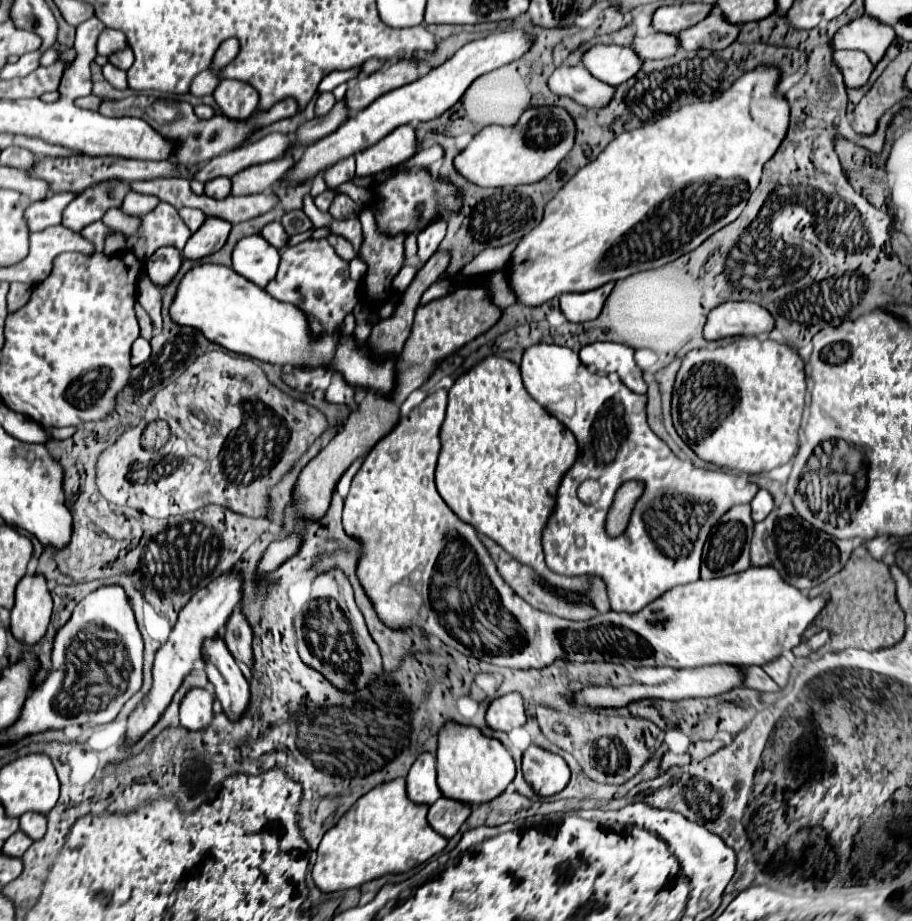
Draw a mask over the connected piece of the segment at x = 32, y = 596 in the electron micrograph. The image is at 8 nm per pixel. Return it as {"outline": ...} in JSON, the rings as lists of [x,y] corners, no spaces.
{"outline":[[[42,574],[24,576],[16,588],[16,604],[10,616],[10,628],[16,640],[24,644],[38,642],[50,622],[52,594]]]}

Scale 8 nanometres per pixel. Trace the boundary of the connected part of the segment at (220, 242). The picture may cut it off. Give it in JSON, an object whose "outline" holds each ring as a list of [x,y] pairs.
{"outline":[[[206,218],[206,222],[198,228],[196,234],[188,240],[184,248],[184,258],[186,260],[200,260],[208,254],[214,254],[226,244],[230,232],[230,224],[220,220],[220,218]]]}

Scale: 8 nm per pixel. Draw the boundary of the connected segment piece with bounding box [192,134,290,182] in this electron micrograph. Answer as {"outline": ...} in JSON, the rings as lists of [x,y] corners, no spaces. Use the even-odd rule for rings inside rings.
{"outline":[[[268,134],[256,142],[248,142],[236,150],[224,152],[208,160],[204,166],[200,166],[200,170],[196,170],[196,174],[192,174],[192,180],[210,182],[212,178],[220,178],[220,176],[232,178],[236,172],[248,166],[264,164],[284,156],[288,146],[290,146],[290,138],[286,134]]]}

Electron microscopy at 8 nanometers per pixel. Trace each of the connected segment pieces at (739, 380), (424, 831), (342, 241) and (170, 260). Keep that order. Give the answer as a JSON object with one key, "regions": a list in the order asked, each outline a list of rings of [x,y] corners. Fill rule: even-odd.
{"regions":[[[[748,336],[716,350],[692,350],[676,376],[672,418],[684,442],[706,462],[746,474],[768,472],[786,464],[798,450],[798,430],[806,404],[804,360],[776,340]]],[[[404,778],[372,788],[324,834],[312,870],[316,886],[322,892],[356,888],[386,872],[406,872],[438,854],[448,840],[428,826],[428,808],[430,806],[416,804],[408,798]]],[[[330,234],[330,236],[328,236],[328,242],[334,246],[334,250],[338,252],[340,258],[344,258],[344,260],[352,260],[352,258],[356,256],[354,250],[352,250],[352,244],[350,244],[346,238],[340,238],[338,234]]],[[[172,246],[158,248],[152,254],[152,258],[146,262],[146,274],[158,288],[166,288],[172,282],[172,278],[178,274],[180,264],[182,258],[176,248]]]]}

